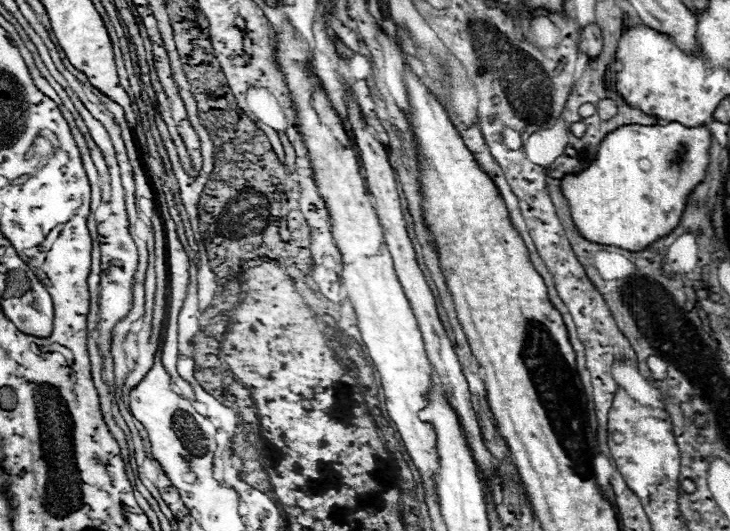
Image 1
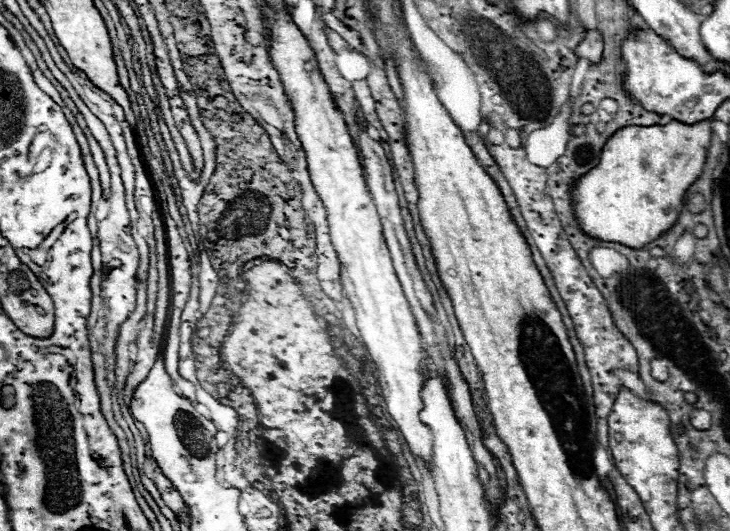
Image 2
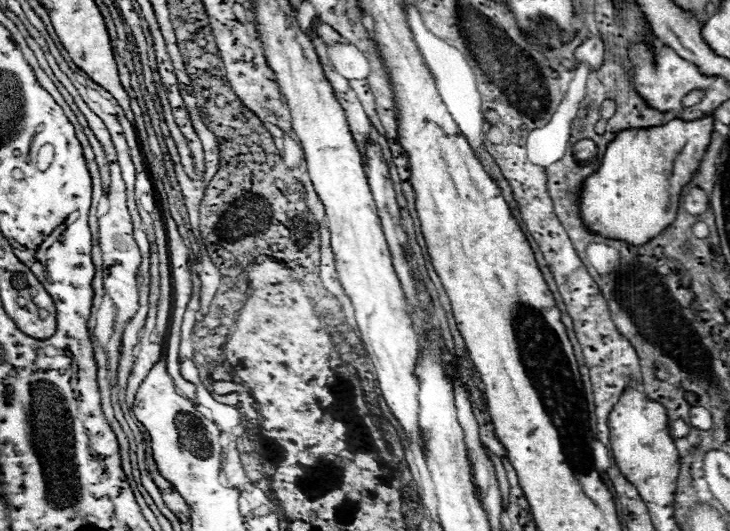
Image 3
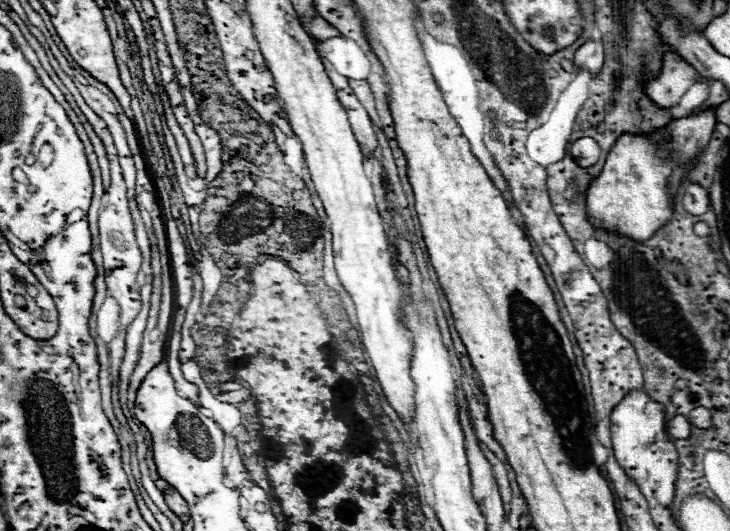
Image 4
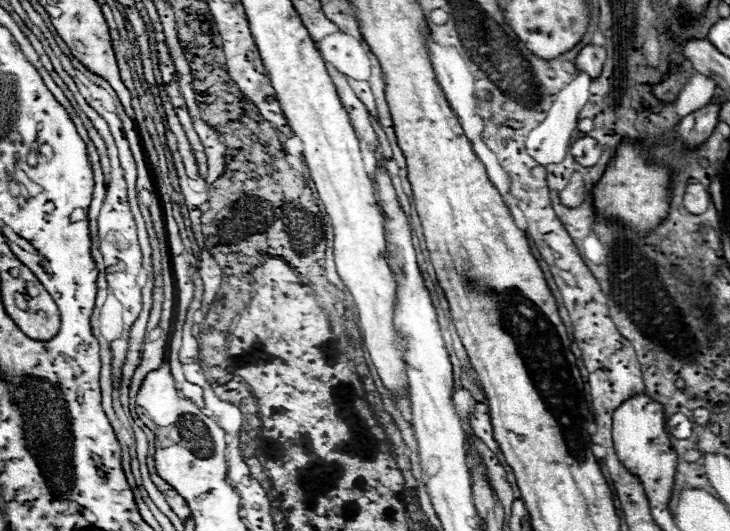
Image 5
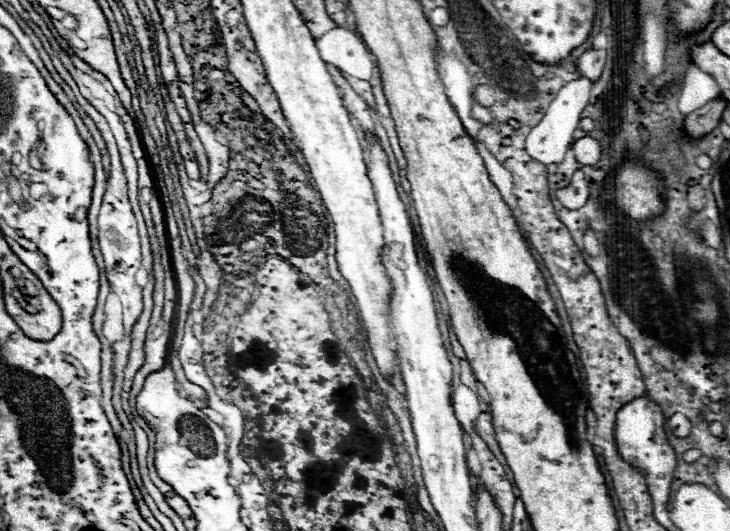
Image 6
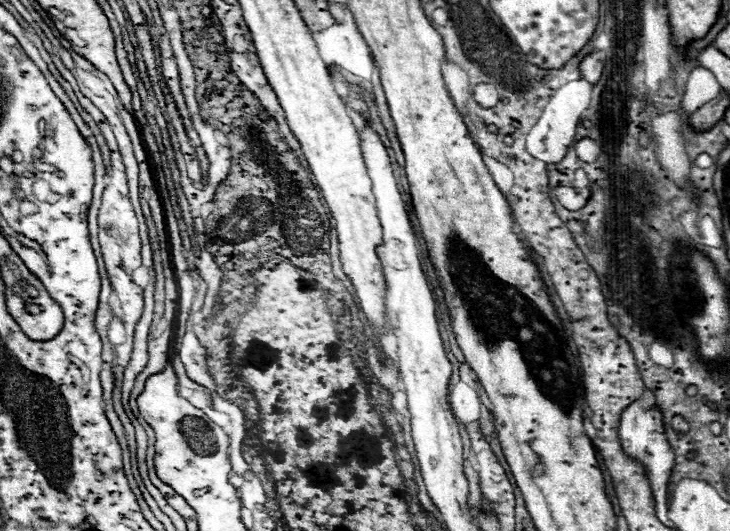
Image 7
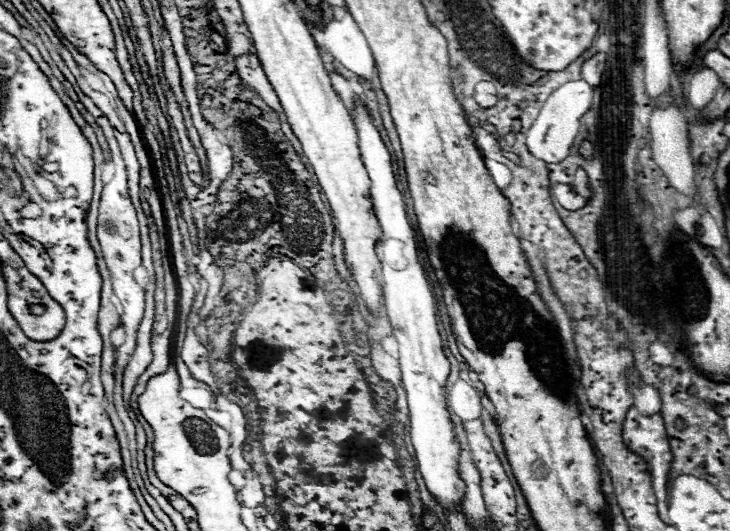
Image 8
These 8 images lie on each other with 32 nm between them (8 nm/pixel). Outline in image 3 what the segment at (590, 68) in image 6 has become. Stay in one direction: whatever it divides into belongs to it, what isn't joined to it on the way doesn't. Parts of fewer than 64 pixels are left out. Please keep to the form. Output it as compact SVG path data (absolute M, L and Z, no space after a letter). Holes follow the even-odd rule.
M592 36L592 38L588 38L584 44L580 44L576 48L574 56L576 56L578 64L586 62L592 70L598 70L600 64L602 64L602 60L604 60L604 44L602 44L600 38Z

